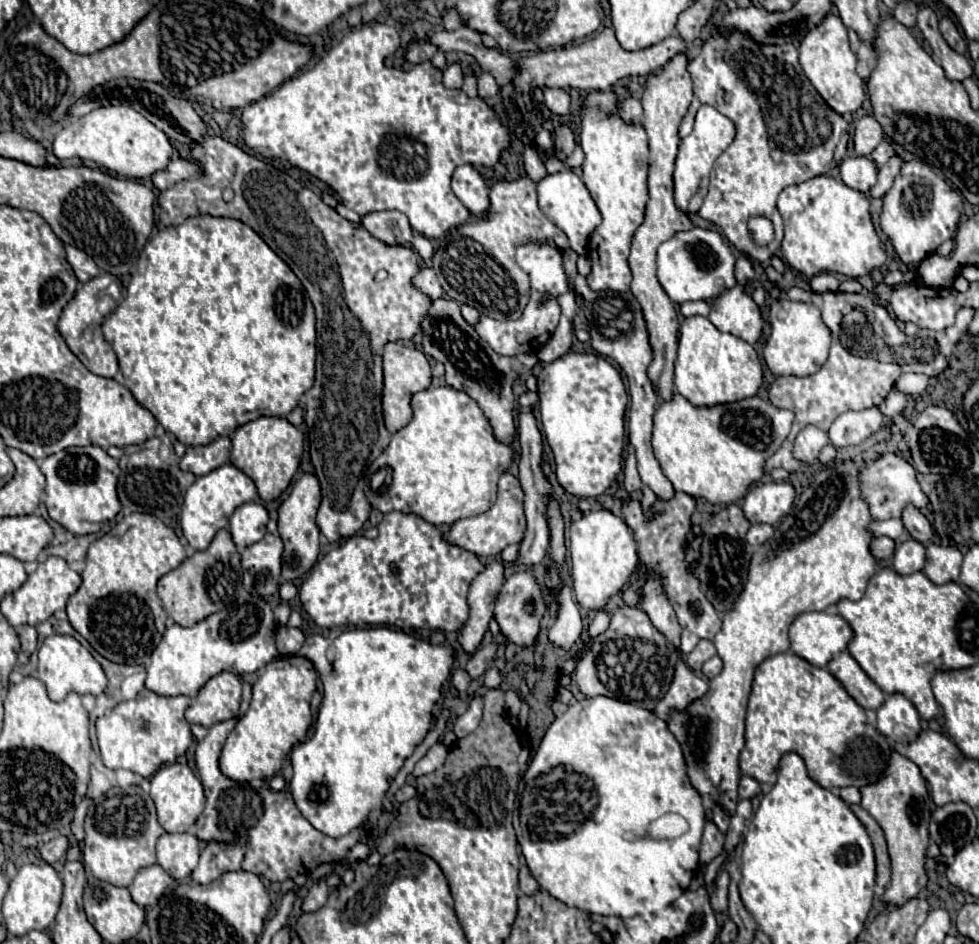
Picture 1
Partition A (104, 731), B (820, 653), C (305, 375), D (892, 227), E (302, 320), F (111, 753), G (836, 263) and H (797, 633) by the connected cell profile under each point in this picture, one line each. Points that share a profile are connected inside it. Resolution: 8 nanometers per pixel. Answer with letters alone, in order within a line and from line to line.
A F
B H
C E
D
G

